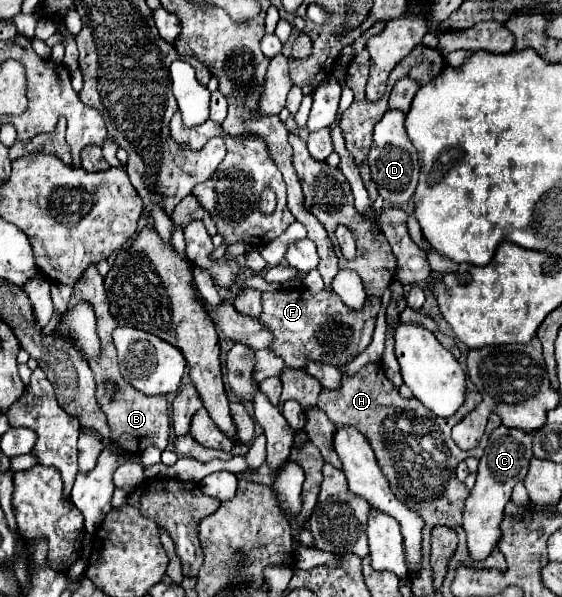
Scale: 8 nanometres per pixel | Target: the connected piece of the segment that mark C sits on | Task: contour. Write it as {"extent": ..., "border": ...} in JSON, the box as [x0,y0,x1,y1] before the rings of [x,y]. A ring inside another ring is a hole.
{"extent":[462,426,532,562],"border":[[[498,426],[492,432],[484,456],[480,458],[478,478],[466,500],[462,520],[462,528],[468,538],[468,552],[474,562],[488,558],[488,554],[492,554],[492,550],[498,546],[502,538],[500,522],[504,516],[504,506],[508,504],[516,482],[520,482],[526,476],[530,460],[532,460],[532,434],[524,434],[522,430],[508,430],[506,426]]]}

